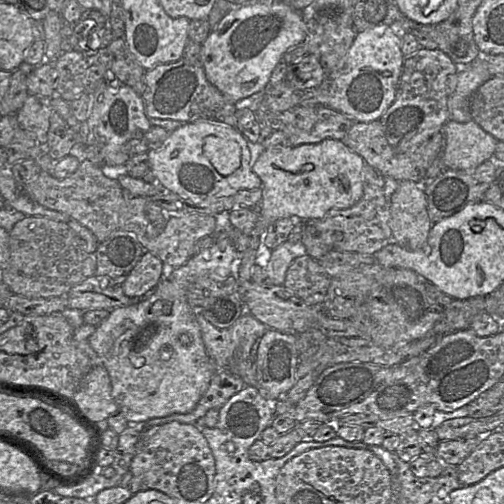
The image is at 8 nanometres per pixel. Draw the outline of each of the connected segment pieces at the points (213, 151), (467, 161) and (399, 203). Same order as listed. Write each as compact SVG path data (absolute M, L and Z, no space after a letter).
M210 135L205 137L203 152L222 176L228 176L241 165L241 147L235 141Z
M448 120L441 133L443 149L440 158L444 168L470 170L484 161L494 160L498 140L473 120L464 123Z
M400 181L390 200L389 226L392 239L408 250L425 246L433 224L428 216L423 183Z

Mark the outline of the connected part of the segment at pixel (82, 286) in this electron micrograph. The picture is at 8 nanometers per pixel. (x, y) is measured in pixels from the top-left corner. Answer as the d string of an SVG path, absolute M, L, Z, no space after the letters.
M93 275L73 286L66 295L67 307L81 311L104 309L113 310L137 303L141 298L126 296L120 285L110 282L107 277Z

